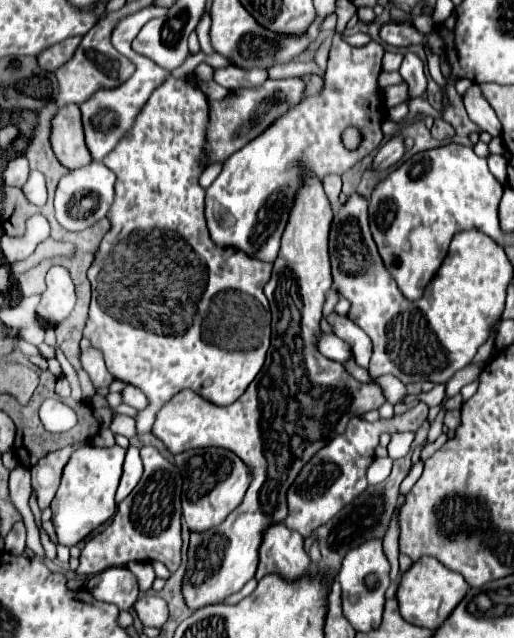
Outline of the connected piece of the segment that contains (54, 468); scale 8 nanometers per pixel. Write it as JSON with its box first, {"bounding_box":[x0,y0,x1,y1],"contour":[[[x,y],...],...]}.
{"bounding_box":[32,445,78,511],"contour":[[[68,445],[68,447],[62,447],[54,453],[48,453],[46,457],[42,457],[32,469],[32,489],[38,497],[38,507],[44,511],[50,507],[56,491],[58,491],[58,485],[60,485],[60,479],[62,479],[62,471],[70,459],[70,455],[76,451],[78,447],[74,445]]]}

